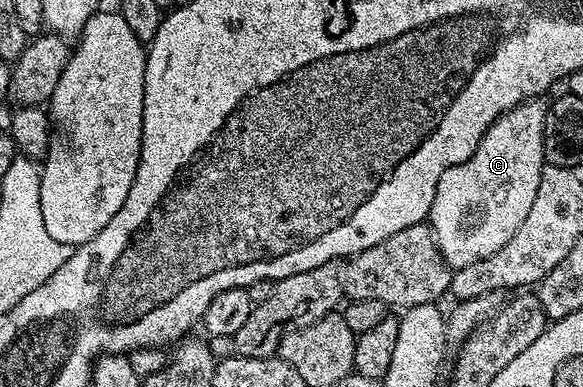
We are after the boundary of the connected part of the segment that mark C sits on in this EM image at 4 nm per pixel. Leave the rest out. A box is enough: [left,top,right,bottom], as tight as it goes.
[426,99,548,267]

